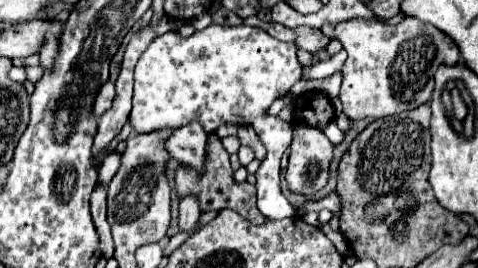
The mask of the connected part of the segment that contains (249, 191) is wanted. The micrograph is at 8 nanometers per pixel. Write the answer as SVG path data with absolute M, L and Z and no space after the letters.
M209 138L209 146L207 146L207 170L205 170L205 174L197 176L195 170L191 170L189 166L181 166L175 172L175 186L177 186L177 192L179 192L181 198L183 198L183 194L189 194L191 190L195 190L195 194L199 198L199 206L201 206L203 212L231 208L253 224L267 222L267 218L257 210L257 204L255 204L257 196L255 196L253 184L233 182L233 170L231 170L231 164L229 164L229 154L221 146L221 142L211 142L211 138Z

